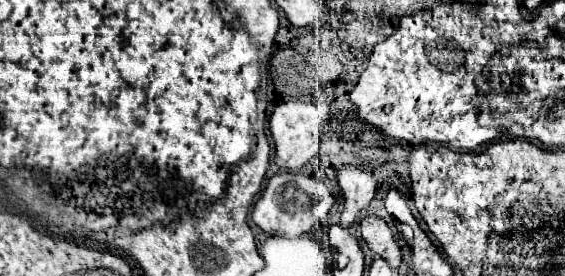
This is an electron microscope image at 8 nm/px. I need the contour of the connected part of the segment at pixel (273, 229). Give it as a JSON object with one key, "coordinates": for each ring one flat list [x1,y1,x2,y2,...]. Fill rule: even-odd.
{"coordinates":[[279,173,269,179,267,189,255,203,251,217,265,233,279,237,299,237,303,233,309,233,315,227,315,223,325,221,333,205,335,205,333,195,315,177,299,173]]}

